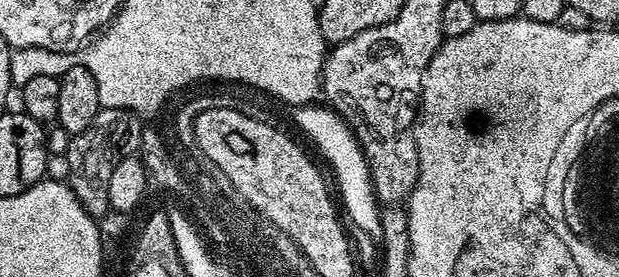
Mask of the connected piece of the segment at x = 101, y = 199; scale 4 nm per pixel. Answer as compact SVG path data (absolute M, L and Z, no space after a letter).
M100 108L97 119L93 119L85 131L74 134L67 144L65 181L91 217L98 219L112 210L109 203L109 179L113 176L113 167L117 167L121 159L134 157L140 152L144 126L138 113L130 113L128 109Z

